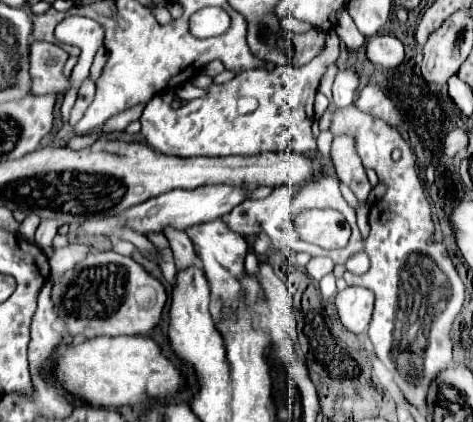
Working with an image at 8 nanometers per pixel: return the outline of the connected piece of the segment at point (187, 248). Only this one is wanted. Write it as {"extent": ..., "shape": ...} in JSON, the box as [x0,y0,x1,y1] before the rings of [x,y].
{"extent":[165,232,199,270],"shape":[[[167,232],[165,238],[169,240],[169,246],[175,254],[177,270],[183,270],[183,268],[199,262],[197,254],[195,254],[195,248],[193,248],[193,242],[189,240],[189,236],[185,232]]]}

